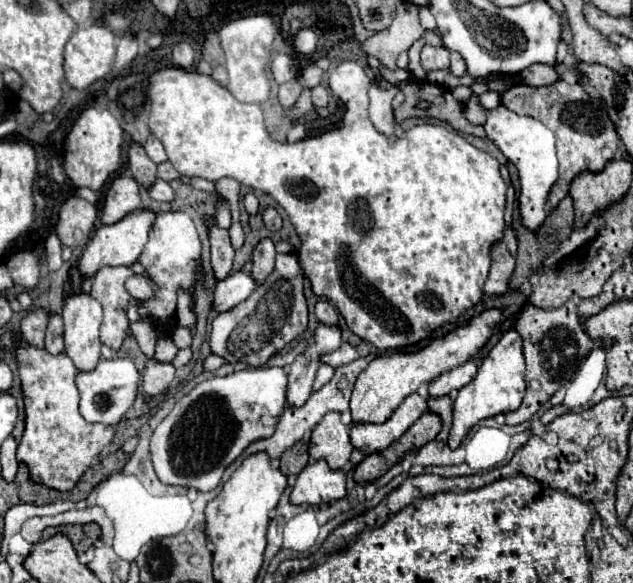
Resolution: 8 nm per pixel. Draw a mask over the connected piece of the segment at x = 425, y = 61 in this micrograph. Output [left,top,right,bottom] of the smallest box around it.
[420,45,450,71]

